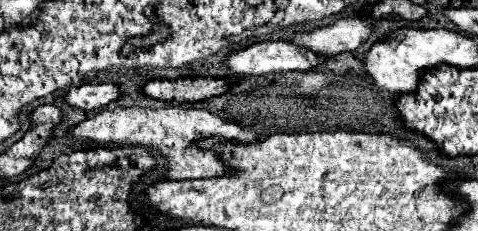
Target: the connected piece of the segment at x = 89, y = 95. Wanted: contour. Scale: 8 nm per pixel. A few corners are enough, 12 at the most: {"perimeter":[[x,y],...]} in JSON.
{"perimeter":[[114,83],[80,85],[66,91],[64,101],[92,111],[118,99]]}

